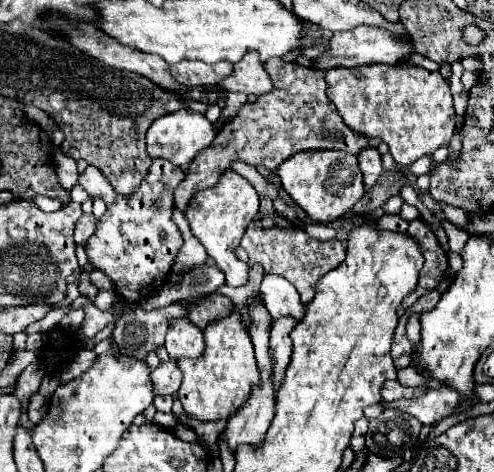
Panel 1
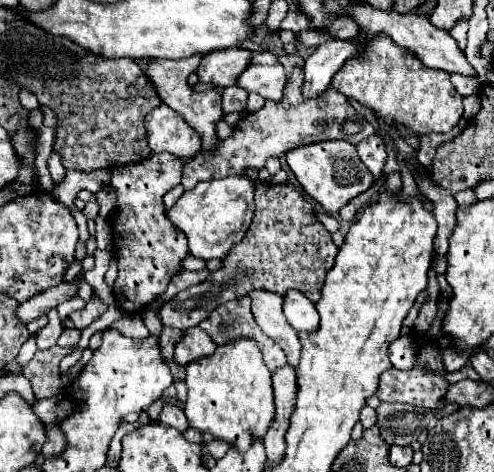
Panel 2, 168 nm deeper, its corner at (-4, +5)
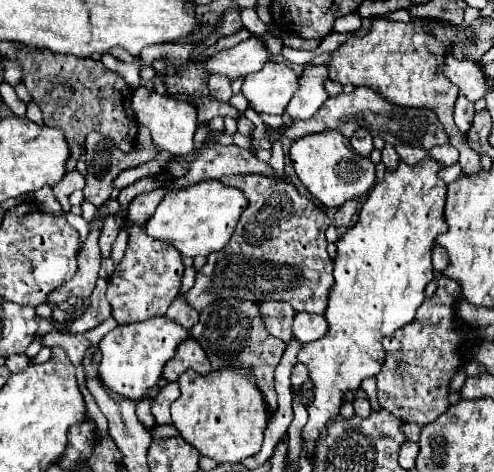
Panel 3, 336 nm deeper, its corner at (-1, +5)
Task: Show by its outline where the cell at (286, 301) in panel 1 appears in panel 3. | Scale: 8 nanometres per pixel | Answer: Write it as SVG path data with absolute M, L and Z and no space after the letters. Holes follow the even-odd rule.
M295 313L293 317L293 335L301 343L311 343L321 339L327 333L327 321L323 315L311 315L311 313Z

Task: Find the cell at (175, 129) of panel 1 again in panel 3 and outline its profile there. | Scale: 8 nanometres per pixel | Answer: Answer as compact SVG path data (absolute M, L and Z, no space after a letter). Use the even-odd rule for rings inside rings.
M139 87L133 95L131 101L135 113L137 113L137 123L145 125L151 131L153 143L163 149L169 151L173 157L189 157L195 149L193 143L193 135L197 131L197 109L191 103L185 101L177 101L171 97L163 97L157 91L149 91L145 87Z

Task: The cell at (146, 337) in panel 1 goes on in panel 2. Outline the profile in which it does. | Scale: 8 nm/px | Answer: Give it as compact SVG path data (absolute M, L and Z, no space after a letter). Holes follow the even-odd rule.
M246 169L240 175L248 177L256 187L256 211L244 239L230 249L230 253L222 259L222 267L210 273L206 281L180 291L174 301L170 299L162 307L160 317L164 325L180 329L196 327L208 317L210 311L214 311L214 307L248 295L254 289L264 289L278 295L286 295L288 289L296 289L312 303L320 299L326 273L334 267L338 247L314 215L312 203L308 203L290 183L262 183L258 179L258 169Z

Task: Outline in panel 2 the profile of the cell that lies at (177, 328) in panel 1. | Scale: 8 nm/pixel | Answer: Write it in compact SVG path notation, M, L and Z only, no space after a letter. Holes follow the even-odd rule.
M192 327L188 329L188 333L180 339L180 343L174 349L174 361L182 367L186 367L188 363L212 355L216 351L214 341L200 329L200 327Z

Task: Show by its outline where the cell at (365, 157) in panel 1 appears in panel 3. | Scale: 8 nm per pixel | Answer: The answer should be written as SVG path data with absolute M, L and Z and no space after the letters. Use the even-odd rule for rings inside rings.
M359 129L359 131L355 133L355 137L351 139L351 145L353 145L353 149L355 149L359 155L363 155L363 157L369 157L371 151L375 149L375 147L373 147L373 137L371 137L371 133L369 133L367 129Z

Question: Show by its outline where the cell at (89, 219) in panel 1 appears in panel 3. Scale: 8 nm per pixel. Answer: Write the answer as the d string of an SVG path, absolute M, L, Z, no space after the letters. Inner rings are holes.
M141 127L139 147L133 149L133 151L129 151L129 153L119 151L119 149L117 149L111 141L107 141L103 135L99 135L97 131L91 131L91 133L87 135L87 139L85 139L85 159L87 159L87 185L85 185L85 189L83 189L85 201L93 203L95 207L103 205L103 203L109 199L111 191L113 191L113 179L115 179L121 171L131 169L131 167L137 167L137 165L143 165L143 163L149 163L149 161L153 161L155 157L157 157L157 151L155 151L155 147L153 147L153 143L151 143L151 137L149 137L149 133L147 133L145 127Z

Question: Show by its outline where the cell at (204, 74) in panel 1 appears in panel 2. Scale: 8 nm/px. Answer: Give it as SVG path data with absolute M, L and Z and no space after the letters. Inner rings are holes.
M222 49L206 55L198 67L198 77L202 83L216 87L230 87L236 83L238 75L250 65L252 53L248 49Z

